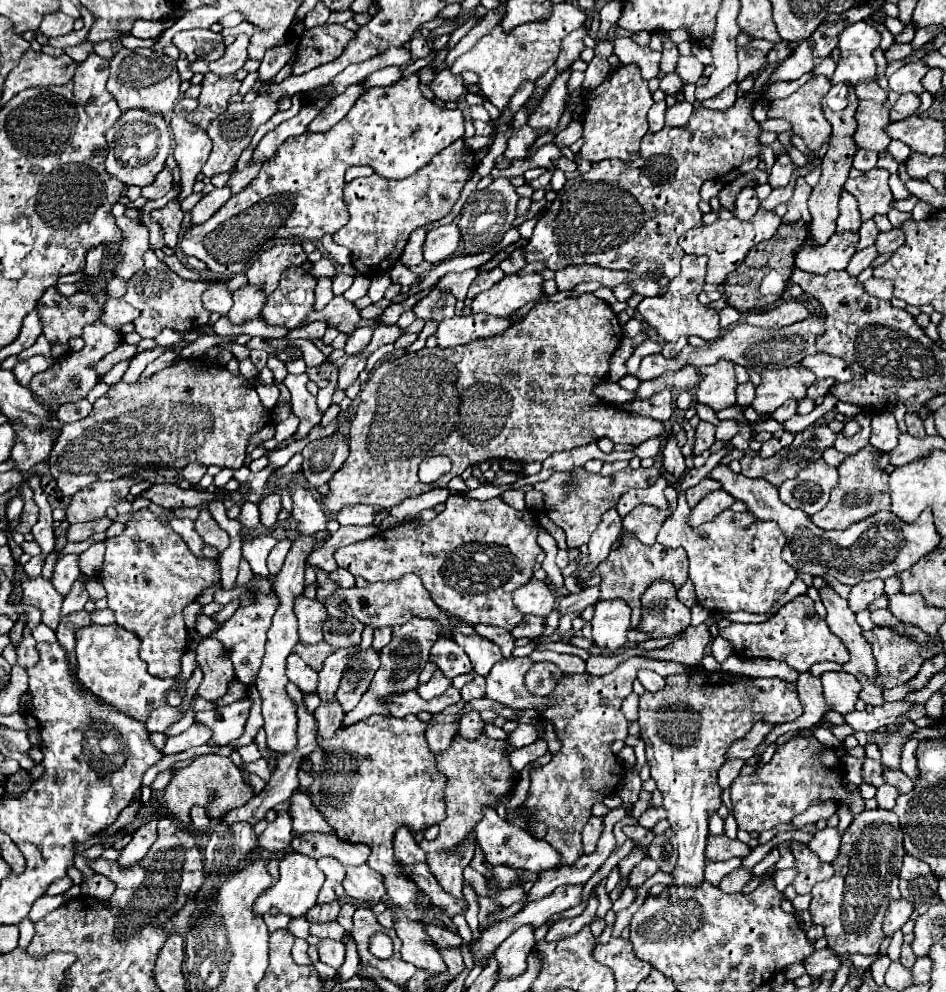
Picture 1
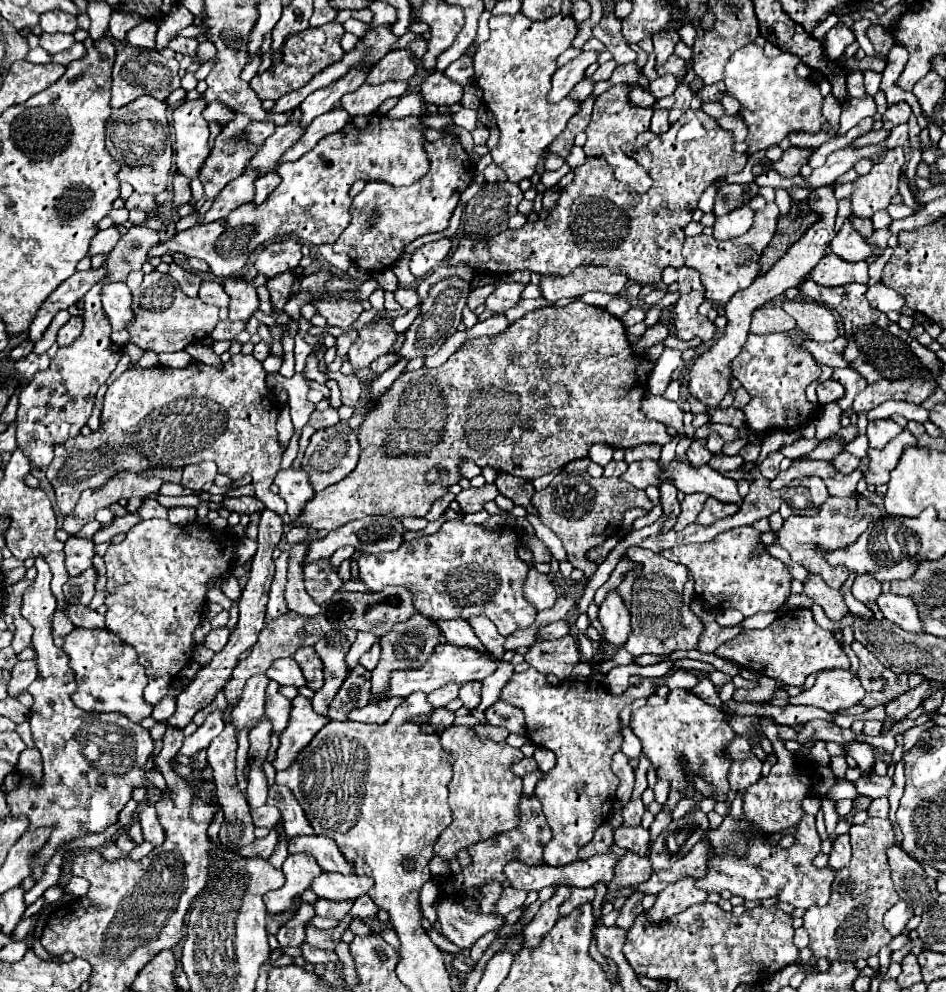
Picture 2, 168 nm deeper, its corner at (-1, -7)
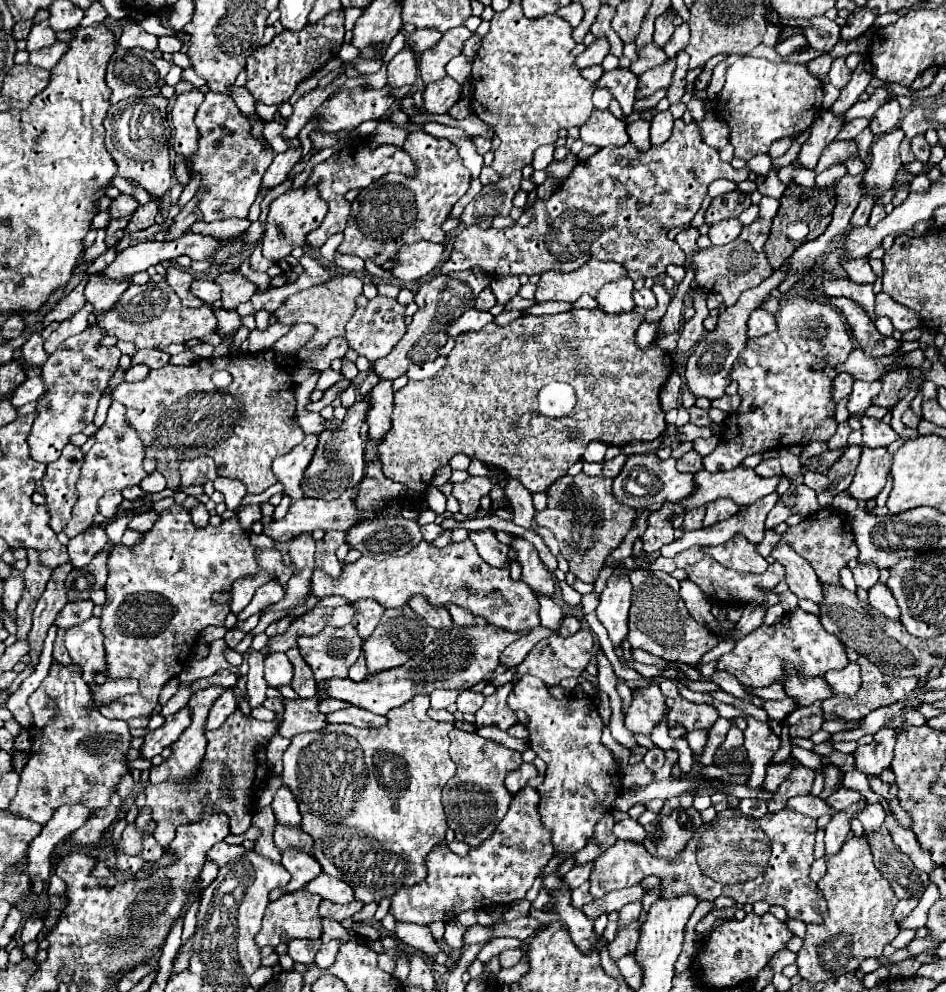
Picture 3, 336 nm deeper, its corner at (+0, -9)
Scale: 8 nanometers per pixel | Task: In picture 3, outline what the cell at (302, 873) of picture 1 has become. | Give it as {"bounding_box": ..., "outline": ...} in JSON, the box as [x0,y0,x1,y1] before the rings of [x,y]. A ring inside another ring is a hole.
{"bounding_box":[270,849,322,901],"outline":[[[286,849],[282,853],[282,865],[292,875],[292,879],[290,879],[290,883],[286,887],[274,889],[270,893],[270,901],[276,901],[286,893],[304,889],[308,885],[308,881],[312,881],[314,877],[318,877],[322,873],[322,867],[314,857],[310,857],[310,855],[302,853],[302,851],[296,851],[296,849]]]}

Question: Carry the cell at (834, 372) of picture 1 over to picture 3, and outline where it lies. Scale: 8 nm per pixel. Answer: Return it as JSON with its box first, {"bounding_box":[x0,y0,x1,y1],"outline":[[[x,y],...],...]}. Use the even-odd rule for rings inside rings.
{"bounding_box":[848,381,880,415],"outline":[[[854,381],[854,387],[852,387],[852,393],[848,397],[848,411],[852,415],[862,415],[872,399],[880,393],[880,381],[874,381],[874,383],[866,383],[866,381]]]}

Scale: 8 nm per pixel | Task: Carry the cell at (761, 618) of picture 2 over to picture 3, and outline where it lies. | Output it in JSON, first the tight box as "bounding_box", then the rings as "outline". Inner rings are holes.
{"bounding_box":[764,605,784,625],"outline":[[[774,605],[774,607],[768,607],[766,609],[766,615],[764,615],[764,625],[774,625],[782,619],[784,615],[784,609],[780,605]]]}

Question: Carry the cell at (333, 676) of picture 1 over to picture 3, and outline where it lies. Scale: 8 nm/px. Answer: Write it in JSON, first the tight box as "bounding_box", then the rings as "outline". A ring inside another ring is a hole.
{"bounding_box":[354,599,384,641],"outline":[[[372,599],[356,601],[354,607],[358,609],[358,615],[354,617],[354,627],[358,629],[362,641],[366,641],[374,633],[376,625],[380,623],[380,617],[384,613],[384,607],[380,603],[372,601]]]}

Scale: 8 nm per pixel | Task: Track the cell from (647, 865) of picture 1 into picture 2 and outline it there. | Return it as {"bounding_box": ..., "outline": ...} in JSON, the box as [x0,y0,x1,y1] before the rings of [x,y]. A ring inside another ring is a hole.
{"bounding_box":[617,895,643,929],"outline":[[[631,895],[627,901],[625,901],[625,905],[621,907],[621,911],[619,911],[619,917],[617,917],[617,927],[619,929],[629,929],[631,925],[633,925],[633,921],[643,913],[643,907],[641,907],[641,895]]]}

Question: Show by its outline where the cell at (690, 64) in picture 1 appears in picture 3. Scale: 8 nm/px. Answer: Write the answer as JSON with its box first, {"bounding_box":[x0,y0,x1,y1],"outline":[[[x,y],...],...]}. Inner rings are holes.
{"bounding_box":[630,43,670,75],"outline":[[[650,43],[650,45],[646,45],[642,51],[638,51],[638,57],[640,57],[640,59],[630,65],[630,71],[634,71],[636,75],[646,73],[648,69],[654,69],[656,65],[662,65],[664,61],[670,59],[662,49],[654,47],[654,43]]]}

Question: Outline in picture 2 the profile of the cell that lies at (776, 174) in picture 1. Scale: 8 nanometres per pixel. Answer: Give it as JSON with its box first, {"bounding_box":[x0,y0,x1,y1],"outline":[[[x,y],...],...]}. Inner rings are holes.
{"bounding_box":[773,147,815,177],"outline":[[[789,147],[789,149],[783,153],[781,161],[773,163],[773,169],[775,169],[781,177],[795,177],[795,175],[799,173],[799,169],[809,161],[809,157],[811,157],[813,151],[815,151],[813,147],[809,147],[809,149]]]}

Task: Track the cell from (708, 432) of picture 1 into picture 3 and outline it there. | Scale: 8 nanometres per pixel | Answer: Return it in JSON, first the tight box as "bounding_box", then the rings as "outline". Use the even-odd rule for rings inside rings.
{"bounding_box":[676,451,702,473],"outline":[[[688,451],[678,459],[676,469],[682,473],[696,473],[702,469],[702,457],[696,451]],[[684,469],[690,469],[690,471],[684,471]]]}

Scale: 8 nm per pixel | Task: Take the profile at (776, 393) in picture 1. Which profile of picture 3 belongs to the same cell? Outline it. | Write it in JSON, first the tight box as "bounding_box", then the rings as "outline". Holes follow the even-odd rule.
{"bounding_box":[704,297,854,473],"outline":[[[790,297],[780,301],[776,321],[778,329],[774,333],[768,333],[758,339],[748,339],[746,349],[734,361],[730,377],[738,383],[738,395],[742,397],[742,403],[738,411],[730,417],[730,421],[726,421],[726,435],[722,435],[718,447],[708,457],[704,457],[704,469],[710,473],[730,471],[738,467],[744,457],[754,453],[764,453],[768,449],[788,445],[806,445],[816,439],[826,441],[836,433],[836,403],[832,403],[830,399],[832,379],[836,377],[834,367],[838,363],[844,363],[844,357],[848,357],[848,353],[854,349],[840,313],[828,303],[818,303],[804,297]],[[822,359],[828,359],[828,365],[822,371],[816,371],[814,365]]]}

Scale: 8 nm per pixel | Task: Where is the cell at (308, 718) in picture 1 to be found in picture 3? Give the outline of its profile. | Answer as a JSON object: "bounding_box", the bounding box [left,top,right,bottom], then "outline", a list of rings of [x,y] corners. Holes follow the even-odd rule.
{"bounding_box":[278,699,328,739],"outline":[[[286,699],[284,715],[278,733],[286,739],[292,739],[298,733],[320,731],[328,725],[326,717],[318,711],[318,699]]]}

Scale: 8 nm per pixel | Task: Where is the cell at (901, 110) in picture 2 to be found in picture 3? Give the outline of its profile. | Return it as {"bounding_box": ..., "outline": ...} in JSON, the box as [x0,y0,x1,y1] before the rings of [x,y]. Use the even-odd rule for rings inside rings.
{"bounding_box":[870,99,902,137],"outline":[[[894,99],[894,101],[888,101],[888,103],[884,103],[884,105],[876,111],[874,119],[870,121],[870,129],[872,129],[872,133],[874,133],[876,137],[880,137],[882,133],[892,131],[892,129],[898,125],[900,117],[902,117],[902,109],[900,109],[898,101],[896,101],[896,99]]]}

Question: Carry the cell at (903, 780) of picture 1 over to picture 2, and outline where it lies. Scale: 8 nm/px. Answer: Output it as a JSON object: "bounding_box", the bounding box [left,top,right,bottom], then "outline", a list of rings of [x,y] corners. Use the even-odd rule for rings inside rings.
{"bounding_box":[855,775,893,799],"outline":[[[869,775],[869,777],[859,777],[855,781],[857,787],[857,797],[869,797],[869,799],[877,799],[877,797],[887,797],[891,787],[893,787],[893,779],[879,777],[879,775]]]}

